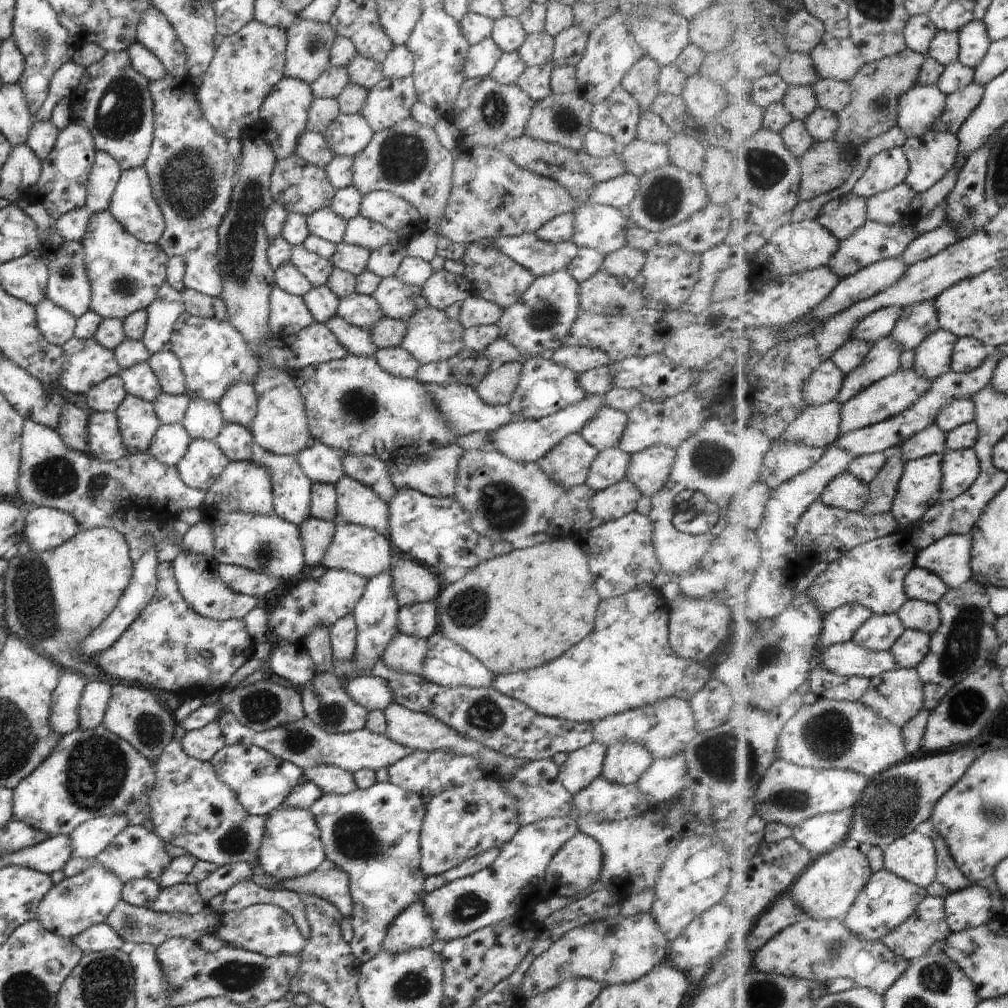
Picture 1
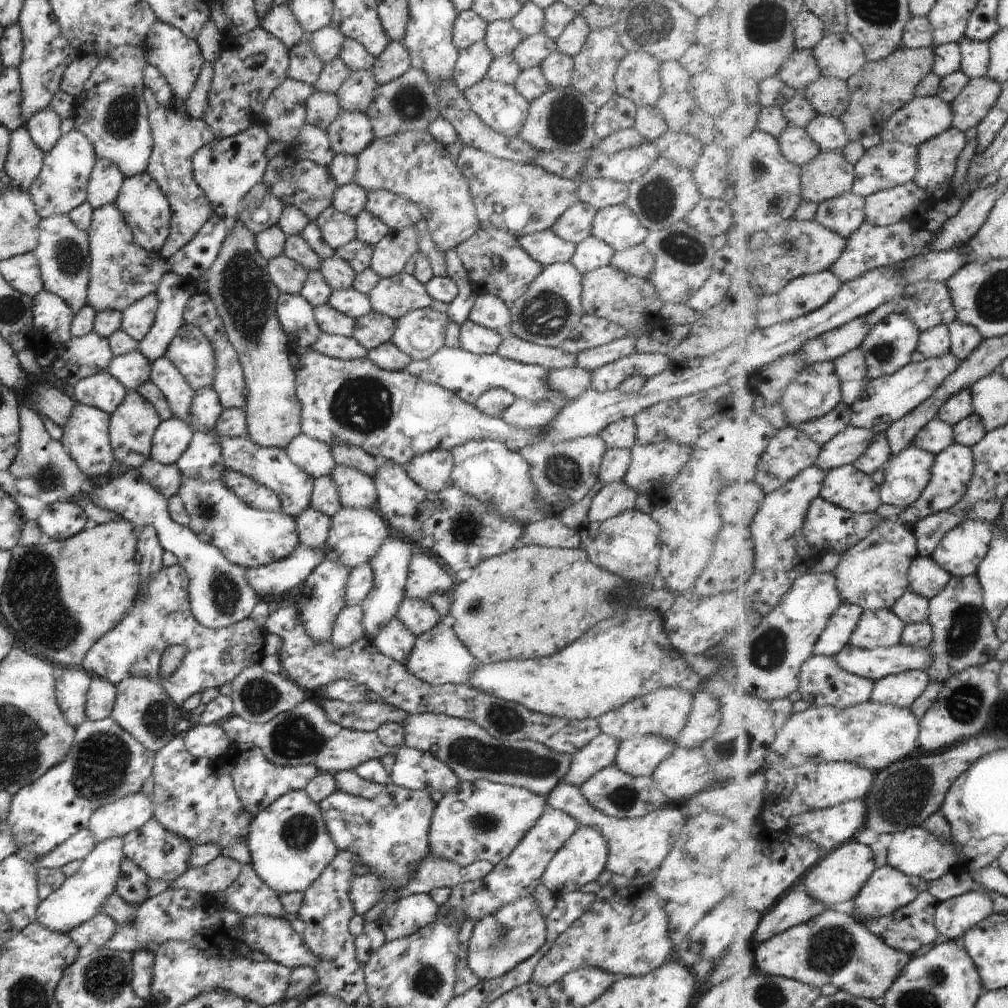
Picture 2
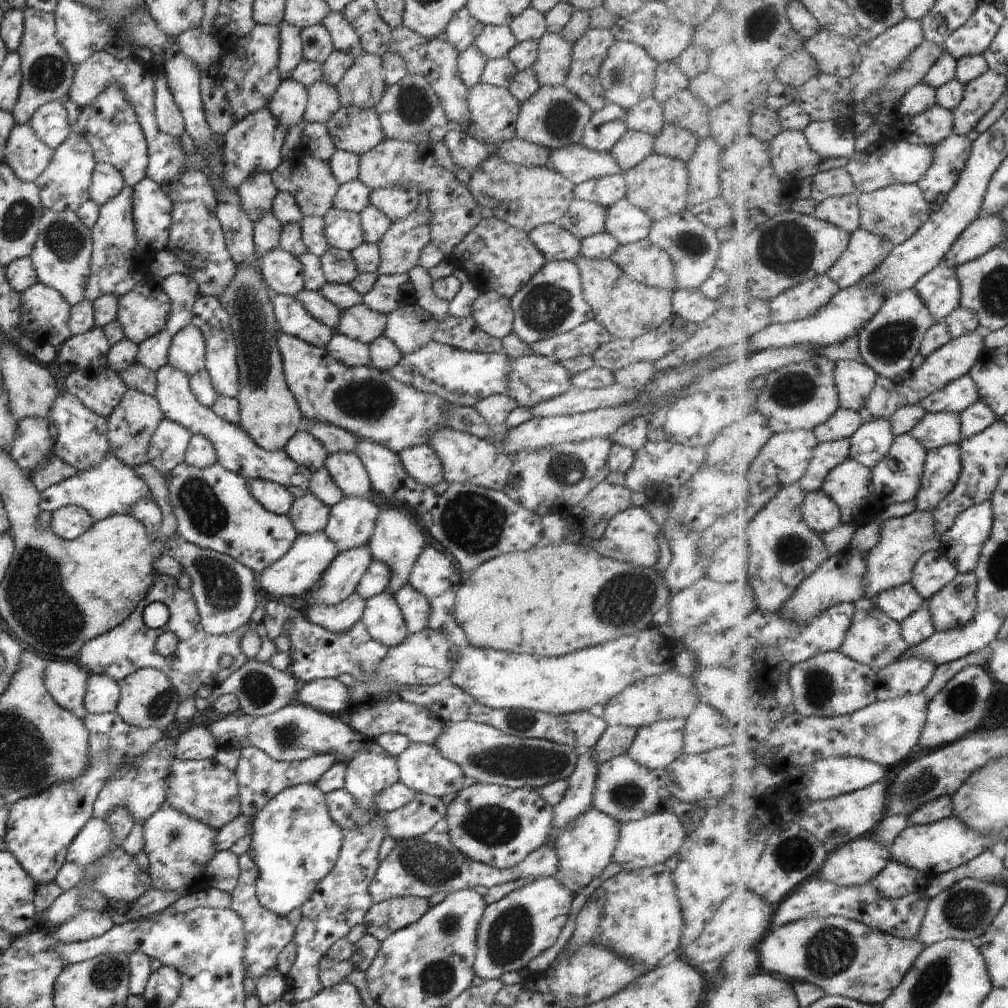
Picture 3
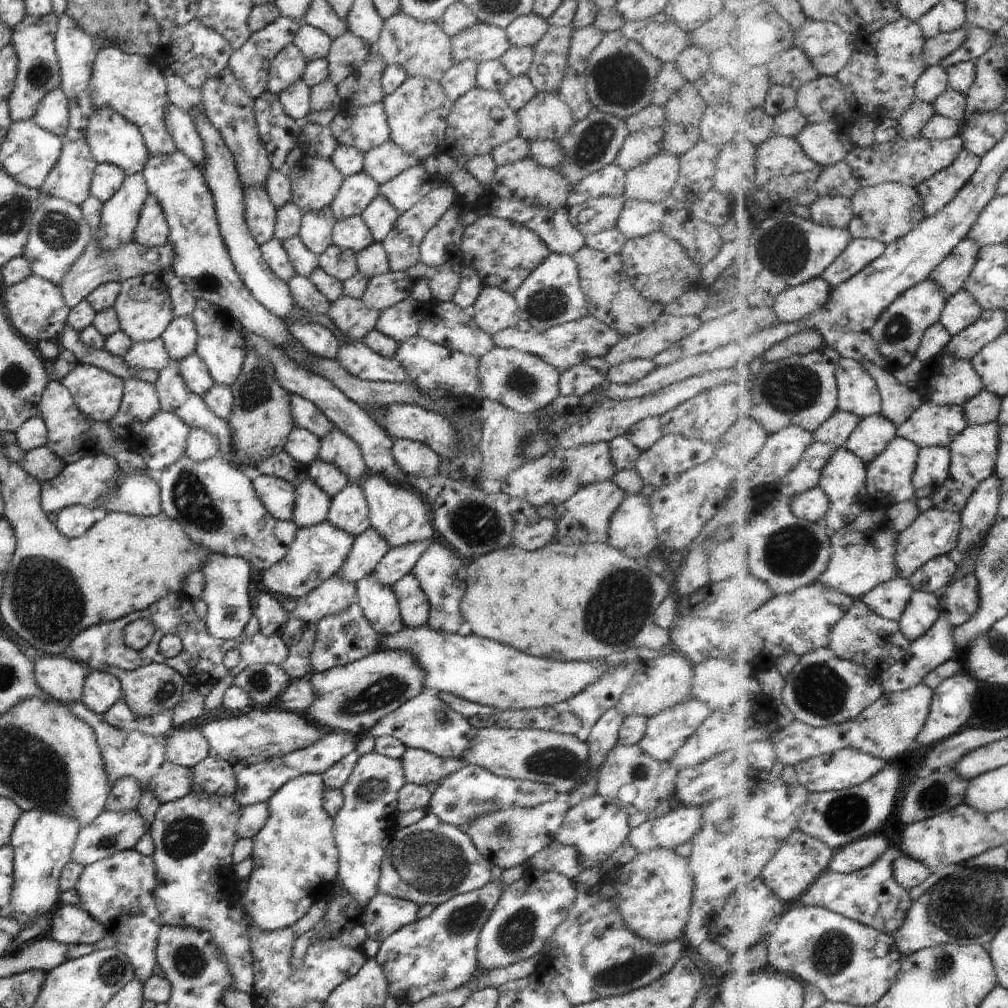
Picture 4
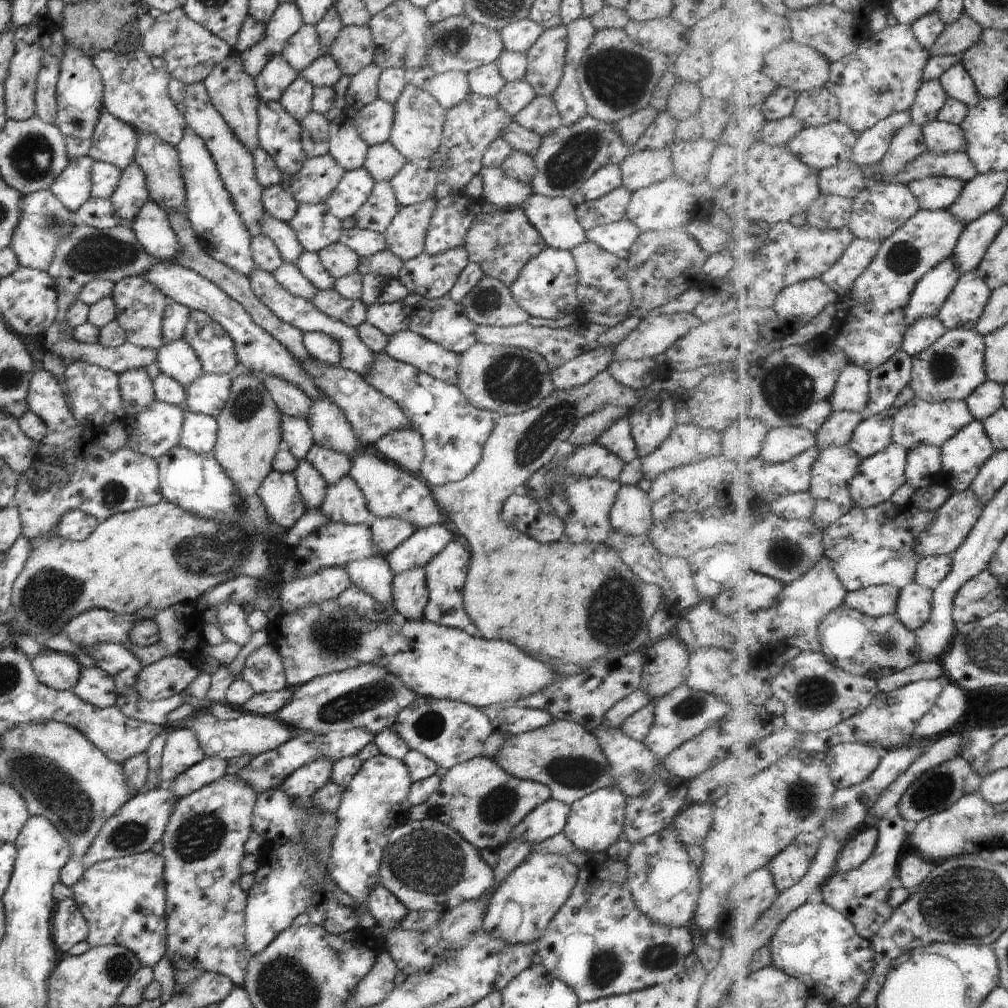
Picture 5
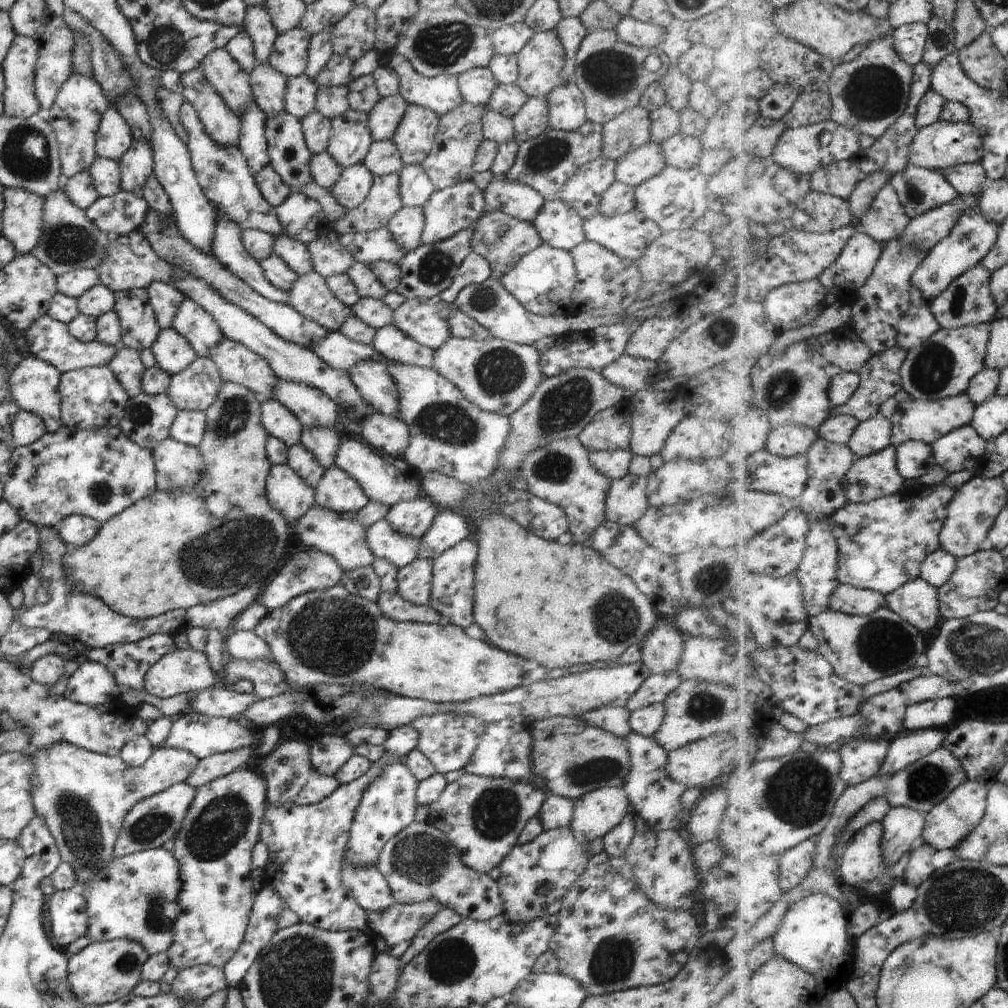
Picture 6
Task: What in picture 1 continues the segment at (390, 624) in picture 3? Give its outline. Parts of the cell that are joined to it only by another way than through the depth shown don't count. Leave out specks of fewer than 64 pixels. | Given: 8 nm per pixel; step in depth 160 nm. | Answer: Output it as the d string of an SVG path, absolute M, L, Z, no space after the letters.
M398 633L388 643L382 661L399 673L423 676L423 665L427 657L427 639Z

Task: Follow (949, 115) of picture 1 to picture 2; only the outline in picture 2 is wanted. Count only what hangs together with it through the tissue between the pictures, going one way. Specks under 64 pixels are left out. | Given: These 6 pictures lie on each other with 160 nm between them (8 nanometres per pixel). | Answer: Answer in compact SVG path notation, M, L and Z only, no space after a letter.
M986 76L973 79L964 93L954 102L953 127L968 132L980 126L997 105L1003 93L1003 83Z

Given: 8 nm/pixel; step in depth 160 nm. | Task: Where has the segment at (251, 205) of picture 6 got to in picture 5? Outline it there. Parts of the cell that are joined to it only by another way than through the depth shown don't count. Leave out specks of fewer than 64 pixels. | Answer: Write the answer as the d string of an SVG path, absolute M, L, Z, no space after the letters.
M267 212L261 221L261 232L274 242L286 263L296 264L299 256L305 251L292 227L284 221L271 217Z

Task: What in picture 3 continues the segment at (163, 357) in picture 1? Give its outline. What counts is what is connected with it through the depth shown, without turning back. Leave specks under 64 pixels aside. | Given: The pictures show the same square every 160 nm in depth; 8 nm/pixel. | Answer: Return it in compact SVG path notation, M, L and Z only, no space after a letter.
M167 363L155 372L157 381L155 398L158 400L164 417L178 422L192 435L201 435L208 439L216 450L217 464L220 464L225 470L244 476L247 480L262 478L280 484L294 496L294 499L309 494L312 472L293 462L284 450L266 451L259 448L239 424L232 424L232 422L219 418L211 408L200 404L191 392L188 374L184 374L182 370Z

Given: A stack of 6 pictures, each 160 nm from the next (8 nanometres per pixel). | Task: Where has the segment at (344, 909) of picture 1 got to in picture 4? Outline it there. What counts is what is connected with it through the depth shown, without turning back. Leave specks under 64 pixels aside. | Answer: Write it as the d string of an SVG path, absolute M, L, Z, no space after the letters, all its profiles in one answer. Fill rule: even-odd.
M427 814L416 824L394 831L381 865L378 893L412 902L418 907L440 906L458 894L483 888L490 882L491 876L492 864L476 850L476 846L472 845L464 831L441 822L436 816ZM556 846L556 848L544 848L533 858L530 858L523 867L526 870L554 870L558 874L564 874L570 879L574 879L578 874L582 874L586 868L582 866L578 854L574 848Z

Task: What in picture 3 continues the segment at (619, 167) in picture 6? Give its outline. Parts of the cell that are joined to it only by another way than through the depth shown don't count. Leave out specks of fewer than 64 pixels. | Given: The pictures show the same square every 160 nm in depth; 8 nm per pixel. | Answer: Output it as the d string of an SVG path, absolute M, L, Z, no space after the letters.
M650 154L637 166L623 172L626 182L625 198L640 208L652 220L652 223L668 218L676 212L682 212L686 202L686 188L688 188L688 168L684 162L662 154Z

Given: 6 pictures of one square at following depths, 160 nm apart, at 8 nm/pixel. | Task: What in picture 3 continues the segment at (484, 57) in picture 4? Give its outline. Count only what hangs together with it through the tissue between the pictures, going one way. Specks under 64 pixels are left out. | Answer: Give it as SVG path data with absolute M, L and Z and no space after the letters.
M484 25L474 45L487 59L500 59L506 57L510 50L514 49L517 41L510 32L508 26Z

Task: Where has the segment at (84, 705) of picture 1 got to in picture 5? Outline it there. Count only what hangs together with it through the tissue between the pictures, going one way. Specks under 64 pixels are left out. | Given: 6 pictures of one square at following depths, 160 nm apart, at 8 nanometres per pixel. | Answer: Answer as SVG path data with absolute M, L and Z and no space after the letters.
M82 667L78 682L71 691L84 702L99 709L114 707L117 704L115 682L104 669L98 667Z

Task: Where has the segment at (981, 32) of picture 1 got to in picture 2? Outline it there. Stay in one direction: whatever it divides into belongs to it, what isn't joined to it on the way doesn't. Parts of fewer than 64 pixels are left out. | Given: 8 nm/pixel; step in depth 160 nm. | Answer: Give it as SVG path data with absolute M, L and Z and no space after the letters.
M968 36L961 43L963 68L973 79L984 78L991 65L991 43Z

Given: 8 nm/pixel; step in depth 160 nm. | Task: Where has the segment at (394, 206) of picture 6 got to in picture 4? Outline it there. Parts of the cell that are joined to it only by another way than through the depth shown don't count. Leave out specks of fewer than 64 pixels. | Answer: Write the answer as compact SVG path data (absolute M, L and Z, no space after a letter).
M378 194L372 203L362 212L363 224L370 230L374 241L382 243L398 219L398 210Z

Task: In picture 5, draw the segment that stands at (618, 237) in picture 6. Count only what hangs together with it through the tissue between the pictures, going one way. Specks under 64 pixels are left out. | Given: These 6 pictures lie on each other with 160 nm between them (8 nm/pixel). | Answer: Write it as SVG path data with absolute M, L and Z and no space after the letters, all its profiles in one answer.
M628 219L610 223L585 232L586 240L593 242L602 250L611 252L621 259L627 257L630 247L641 232Z

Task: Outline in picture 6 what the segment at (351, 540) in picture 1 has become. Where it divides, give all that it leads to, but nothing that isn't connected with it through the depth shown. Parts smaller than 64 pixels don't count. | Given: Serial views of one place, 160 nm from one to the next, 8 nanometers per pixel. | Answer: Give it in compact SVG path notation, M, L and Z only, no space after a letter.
M336 465L325 470L314 490L315 505L338 514L356 514L371 501L362 487Z

